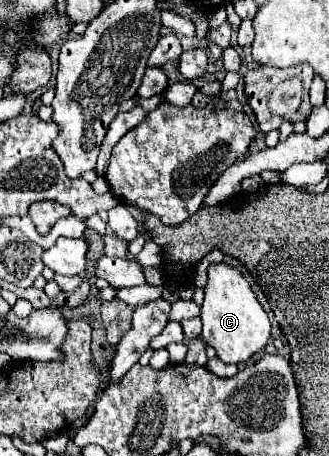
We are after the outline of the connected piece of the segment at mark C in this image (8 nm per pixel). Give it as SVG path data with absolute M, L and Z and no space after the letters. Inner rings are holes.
M211 263L207 269L207 285L205 285L205 301L201 305L201 321L203 321L203 341L217 351L217 357L223 363L241 363L247 361L253 353L261 351L271 337L271 321L257 295L253 293L247 279L239 269L221 263Z

